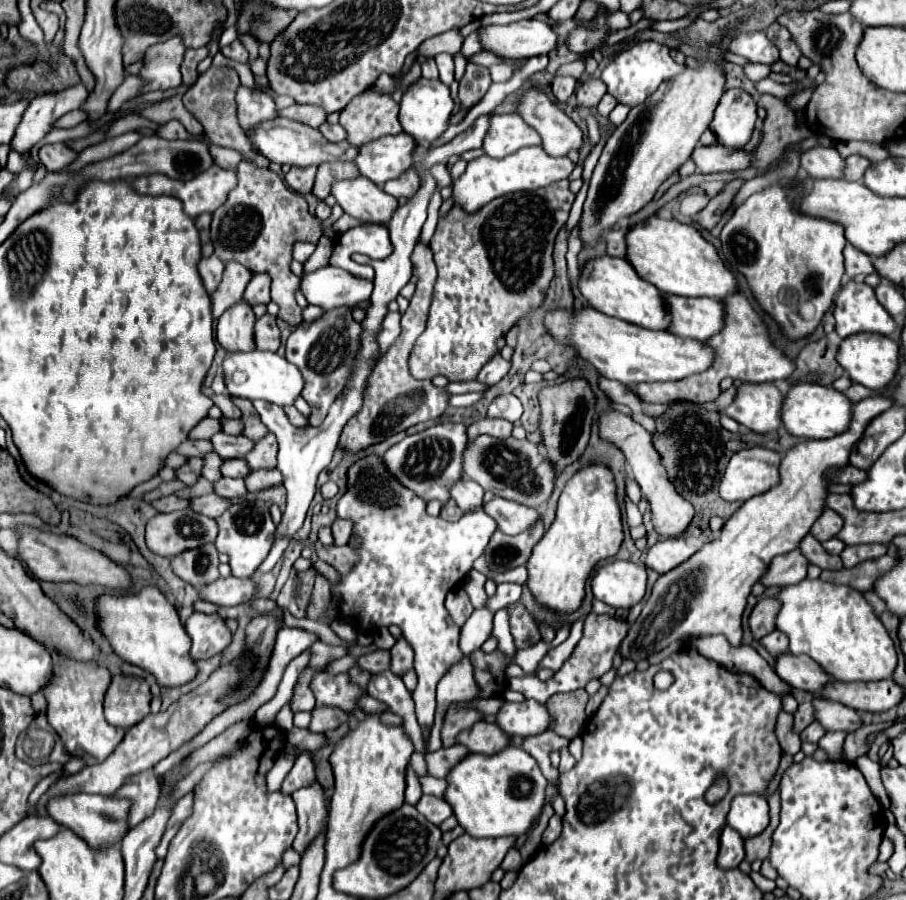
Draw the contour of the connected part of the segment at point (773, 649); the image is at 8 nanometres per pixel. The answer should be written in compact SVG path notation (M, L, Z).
M773 630L771 634L767 634L765 638L761 638L761 644L769 650L771 656L779 656L783 652L787 652L787 636L781 634L781 630Z

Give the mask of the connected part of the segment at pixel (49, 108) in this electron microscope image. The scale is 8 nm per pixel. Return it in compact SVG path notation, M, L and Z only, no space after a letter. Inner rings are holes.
M83 84L71 86L63 92L35 96L27 112L23 114L23 120L15 132L15 138L11 140L11 148L15 148L17 152L31 150L33 144L37 144L43 136L49 134L51 124L59 116L81 108L85 98L87 98L87 90Z

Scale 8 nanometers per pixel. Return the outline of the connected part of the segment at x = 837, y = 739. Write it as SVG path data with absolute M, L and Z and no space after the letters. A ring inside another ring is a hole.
M827 732L821 740L819 740L819 748L823 748L827 752L827 756L831 760L835 760L837 756L843 754L843 740L847 734L843 732Z

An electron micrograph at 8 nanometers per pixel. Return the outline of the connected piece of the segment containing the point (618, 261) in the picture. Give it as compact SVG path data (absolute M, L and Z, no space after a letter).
M601 256L601 258L587 260L585 266L581 268L577 288L579 288L579 294L585 298L585 302L591 308L603 312L605 316L619 318L619 320L625 320L625 322L631 322L649 330L665 330L671 320L665 310L661 292L653 284L639 278L633 266L625 262L625 258Z

